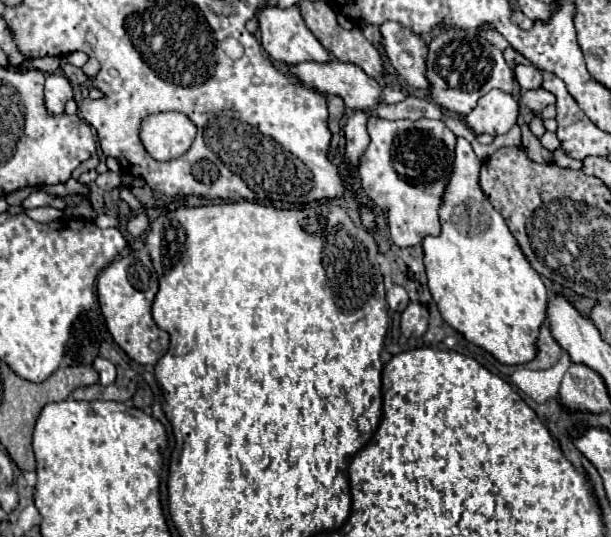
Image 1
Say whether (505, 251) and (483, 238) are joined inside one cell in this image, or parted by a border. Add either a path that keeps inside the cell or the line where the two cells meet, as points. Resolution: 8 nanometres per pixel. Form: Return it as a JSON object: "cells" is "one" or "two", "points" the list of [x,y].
{"cells":"one","points":[[498,249]]}

